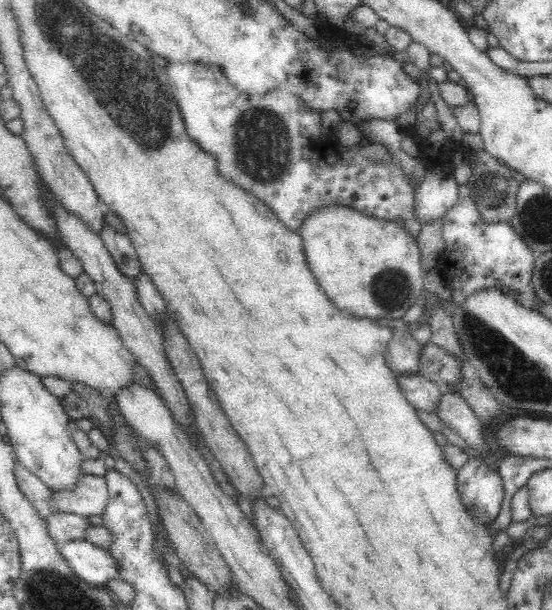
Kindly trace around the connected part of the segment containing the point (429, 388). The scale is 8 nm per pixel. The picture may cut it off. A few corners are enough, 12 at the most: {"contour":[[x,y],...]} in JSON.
{"contour":[[421,374],[397,377],[404,398],[436,414],[444,390]]}

